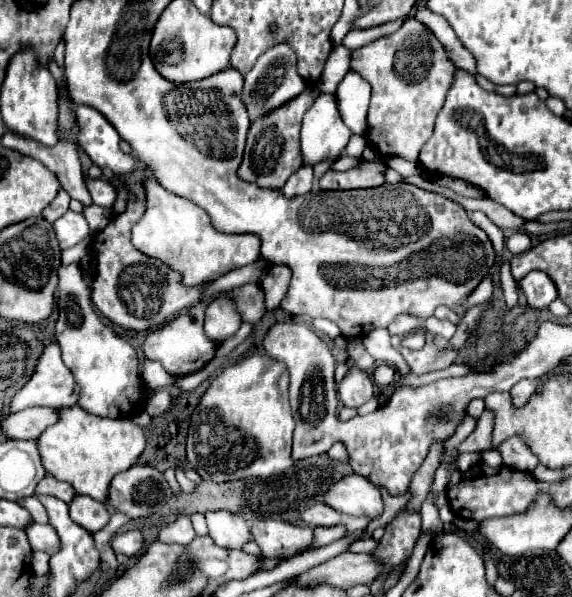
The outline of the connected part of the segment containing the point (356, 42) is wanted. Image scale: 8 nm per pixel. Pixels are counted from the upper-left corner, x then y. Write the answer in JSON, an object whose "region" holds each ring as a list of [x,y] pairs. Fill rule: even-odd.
{"region":[[[403,16],[401,20],[397,22],[387,22],[387,24],[381,24],[381,26],[375,26],[375,28],[369,28],[369,30],[351,30],[345,38],[343,38],[343,46],[349,48],[349,50],[357,50],[381,36],[387,36],[387,34],[393,34],[395,30],[401,28],[401,22],[405,22],[409,16]]]}

